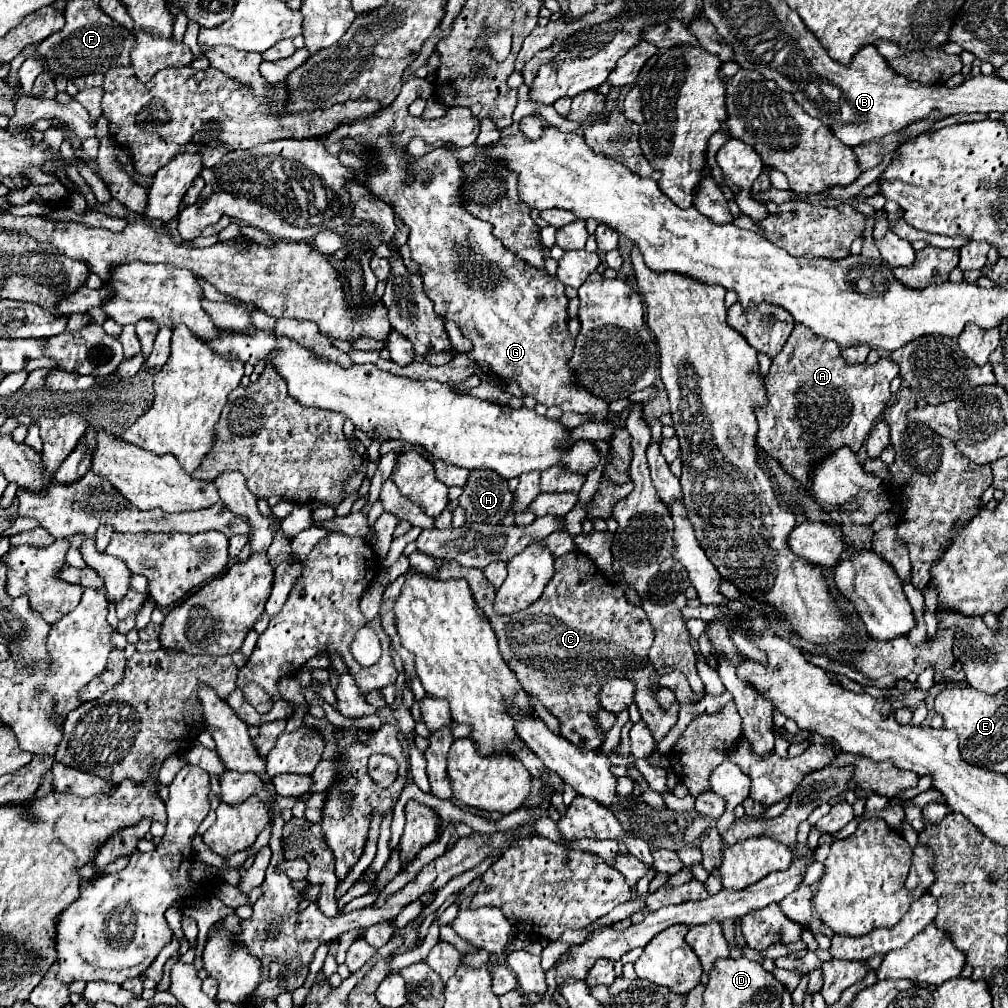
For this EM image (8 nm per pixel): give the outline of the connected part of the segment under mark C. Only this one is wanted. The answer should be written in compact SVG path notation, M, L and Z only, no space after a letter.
M569 552L555 558L555 578L545 586L543 596L527 610L519 610L511 616L495 614L495 590L487 586L481 570L467 570L457 566L457 562L445 562L437 576L441 580L465 578L469 582L475 602L483 608L497 634L503 660L511 666L521 686L537 696L559 720L559 734L575 746L589 750L601 748L603 738L597 732L593 714L599 710L599 688L611 678L629 678L635 682L633 702L655 742L661 742L675 726L679 702L675 700L669 708L661 708L653 694L659 682L647 652L655 634L645 610L631 606L623 588L611 584L583 552Z

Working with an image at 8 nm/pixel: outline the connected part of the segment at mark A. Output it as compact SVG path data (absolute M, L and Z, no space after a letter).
M795 324L795 328L793 328L793 332L791 332L789 340L785 342L783 350L773 358L773 362L771 362L771 370L769 370L769 374L765 376L765 388L767 388L769 404L767 404L765 408L759 408L759 410L757 410L757 422L759 422L759 426L763 428L763 430L759 430L759 440L757 440L759 448L761 448L769 458L777 460L777 462L779 462L779 466L781 466L787 474L791 474L791 476L793 476L801 486L809 488L813 466L817 466L823 458L831 456L833 452L837 452L837 450L839 450L839 448L843 448L843 446L849 446L853 452L857 452L857 450L863 446L863 442L865 442L865 438L869 436L871 428L875 426L875 422L877 422L877 420L879 420L879 416L883 414L885 406L891 402L889 384L891 384L891 380L893 380L897 374L899 374L899 366L895 366L895 362L893 362L893 360L889 360L889 358L879 358L879 362L877 362L877 364L873 364L873 366L871 366L871 364L847 366L847 364L843 362L839 353L839 346L835 346L835 342L827 342L825 338L819 338L817 334L813 334L807 326L799 326L799 324Z

